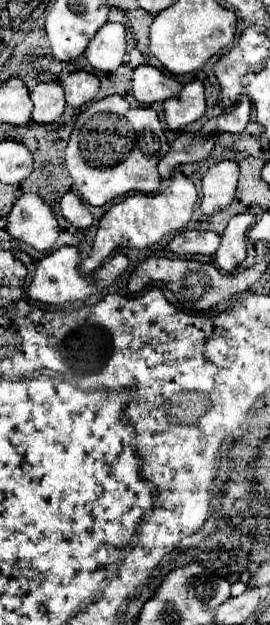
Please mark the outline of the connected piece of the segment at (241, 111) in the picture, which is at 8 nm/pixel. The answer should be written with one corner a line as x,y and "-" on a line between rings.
240,99
230,111
222,113
216,117
218,131
228,131
228,133
240,133
246,129
250,121
251,104
249,99

